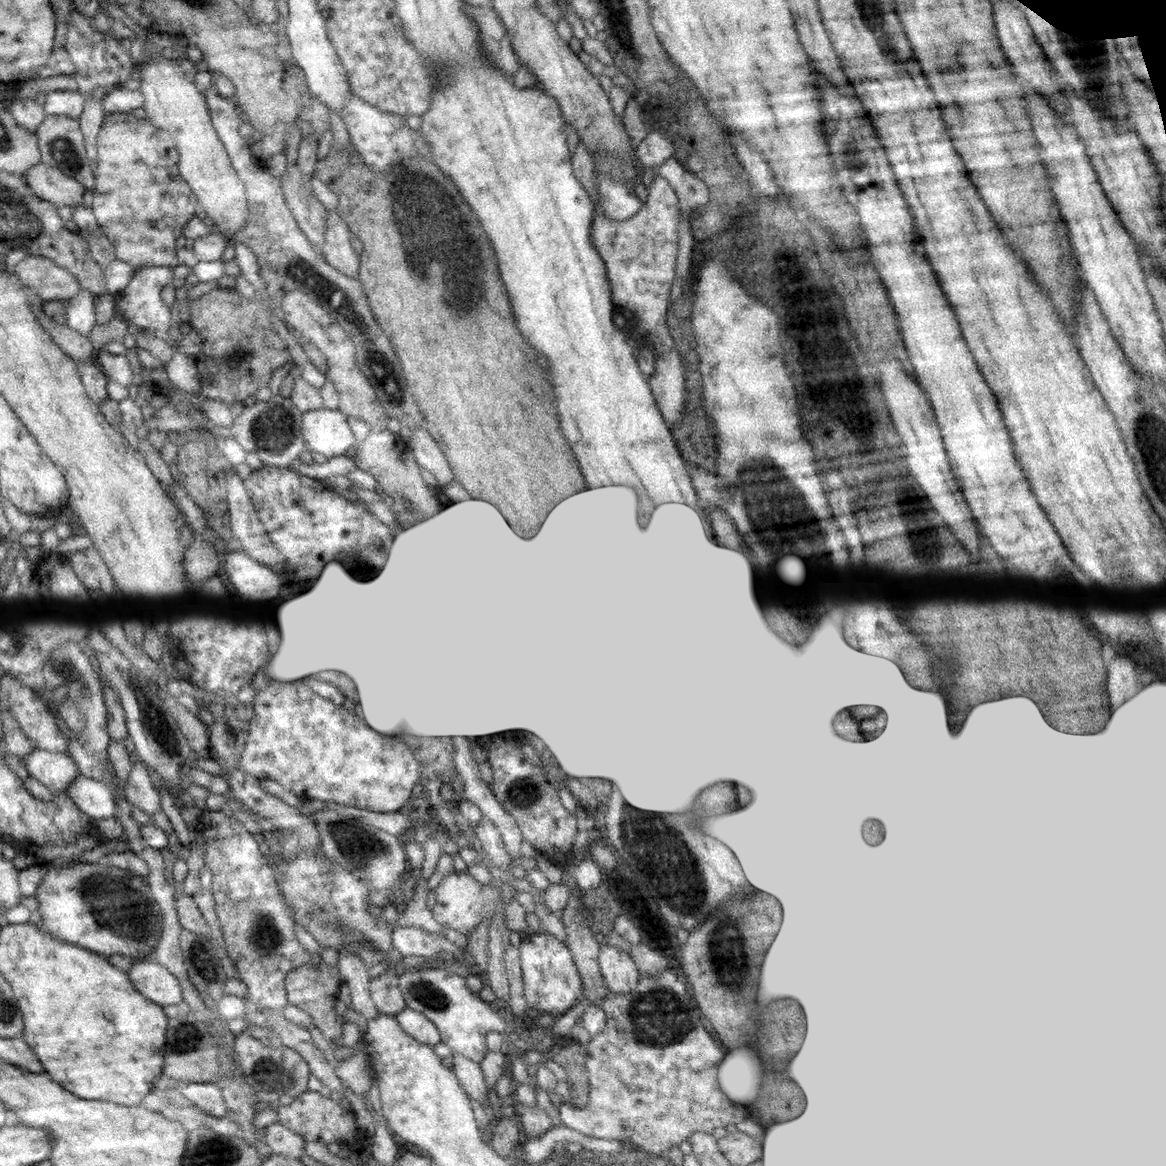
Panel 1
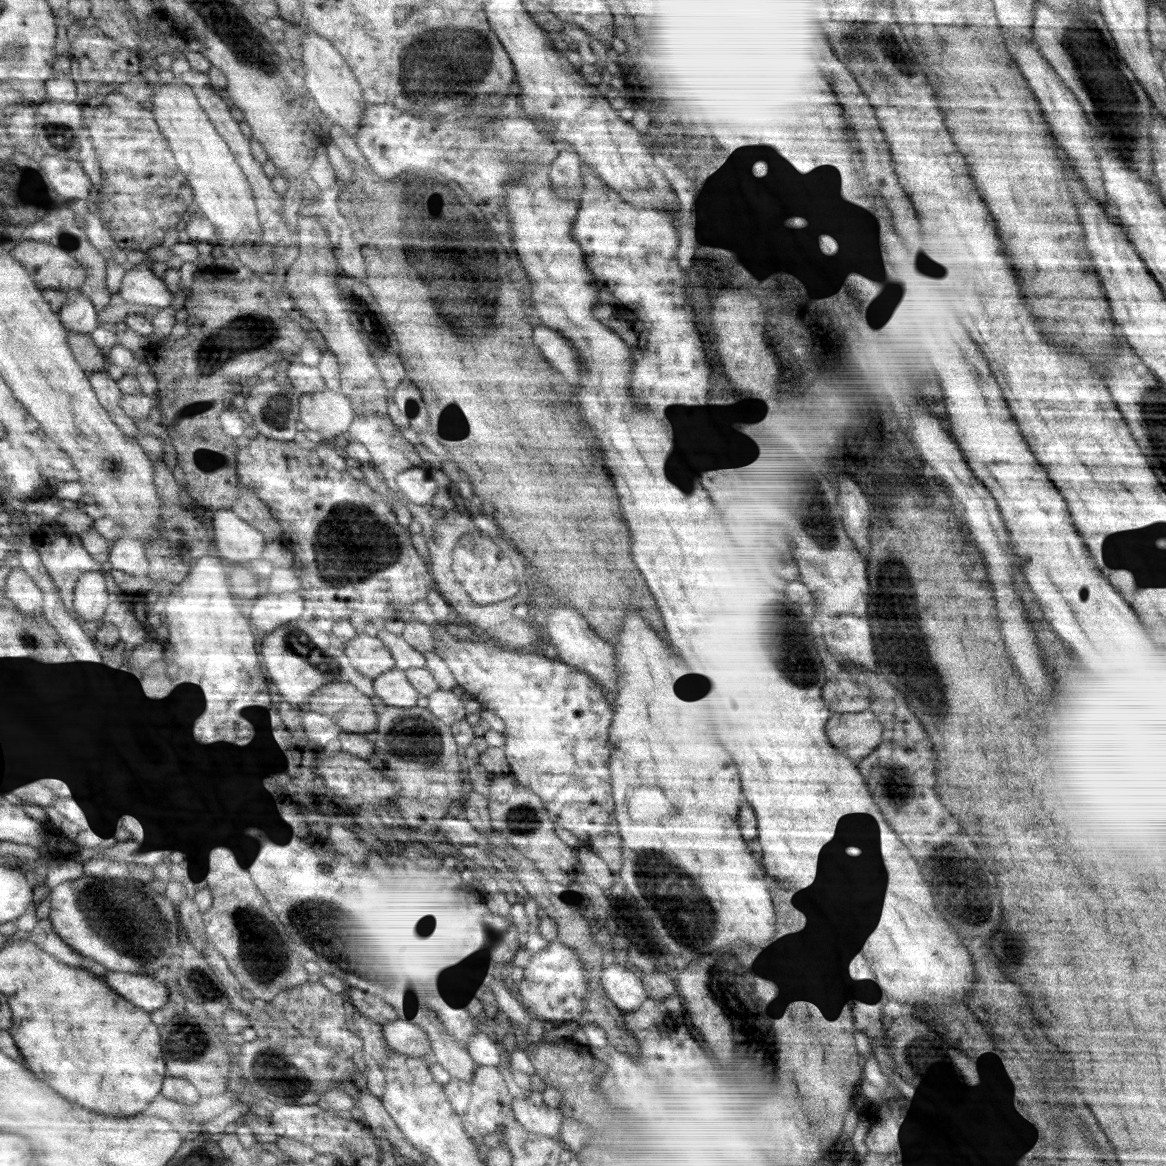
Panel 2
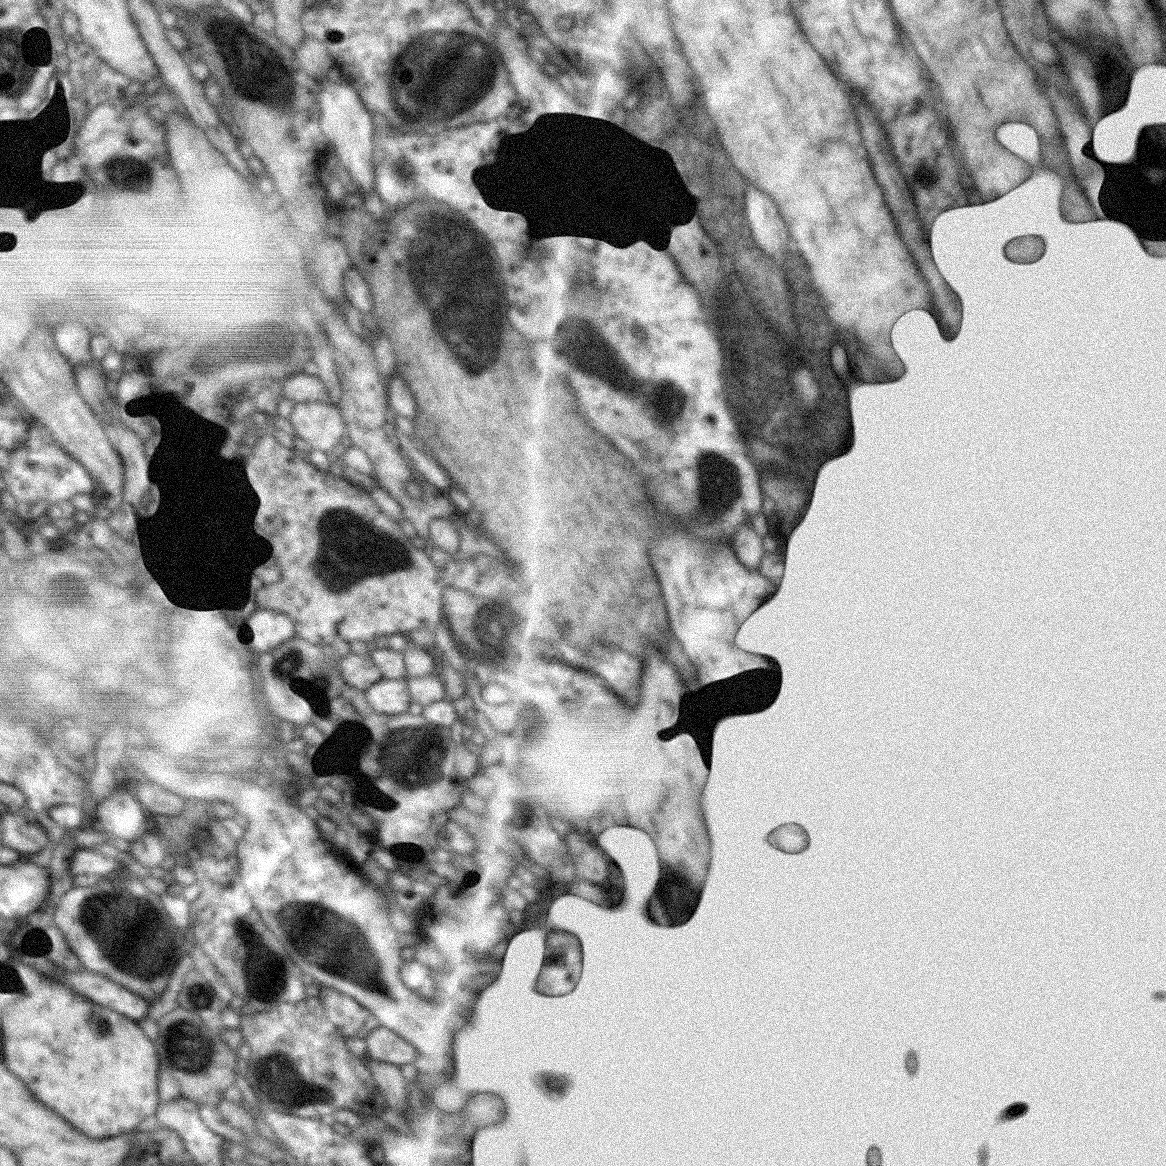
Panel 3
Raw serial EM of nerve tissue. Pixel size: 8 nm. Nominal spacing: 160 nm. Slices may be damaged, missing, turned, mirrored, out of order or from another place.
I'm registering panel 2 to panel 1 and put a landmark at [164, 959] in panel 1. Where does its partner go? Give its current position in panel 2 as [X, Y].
[164, 967]

